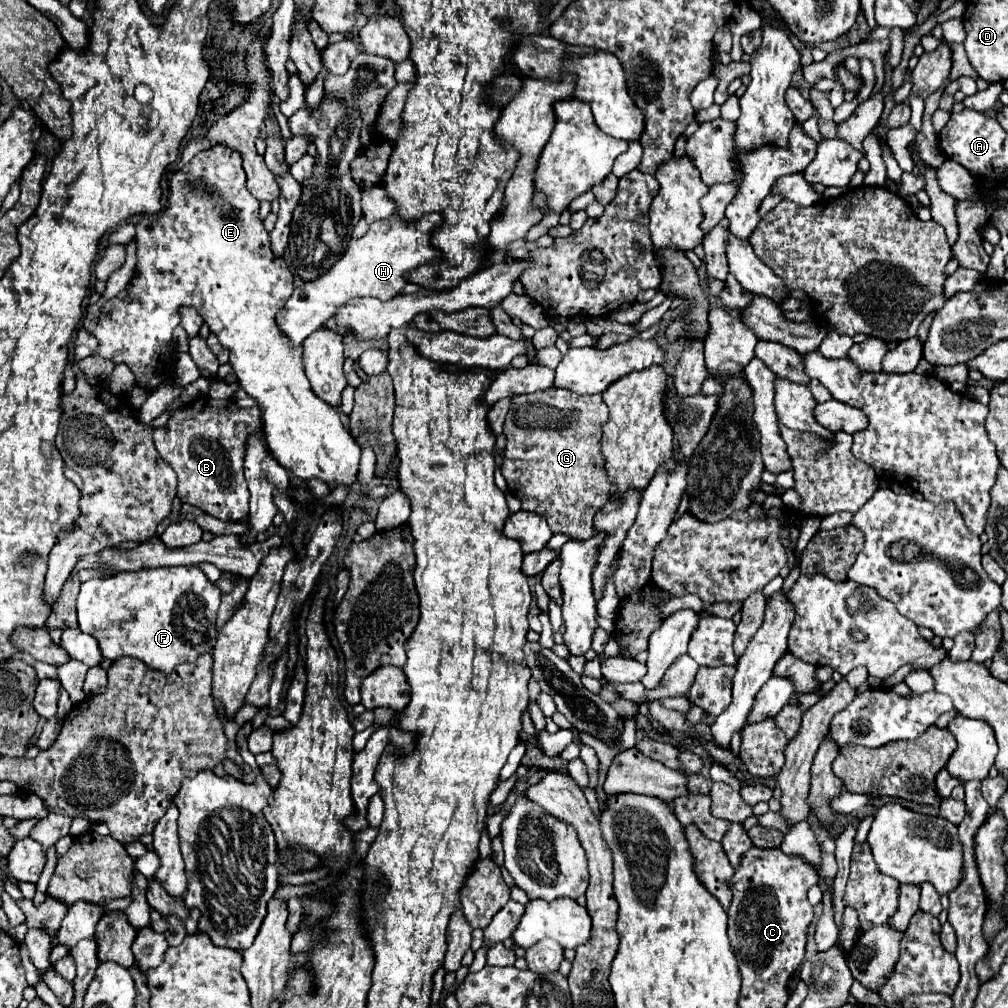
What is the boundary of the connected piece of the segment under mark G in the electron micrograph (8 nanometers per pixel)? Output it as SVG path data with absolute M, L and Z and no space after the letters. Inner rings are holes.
M552 386L552 388L542 390L542 392L532 392L532 394L524 394L524 396L514 396L514 404L512 404L510 412L508 412L508 422L504 424L504 434L506 434L508 442L506 442L506 454L504 454L502 474L504 474L506 482L508 482L510 492L522 502L522 510L530 510L530 512L536 512L536 514L544 516L546 522L548 522L548 526L552 528L552 534L566 534L570 540L588 540L590 536L596 534L594 516L596 516L598 510L616 494L616 484L610 482L608 472L606 472L606 468L604 468L606 460L604 460L604 456L602 456L602 426L606 424L606 420L608 420L608 408L606 408L606 404L604 404L604 400L602 400L602 394L580 396L580 394L572 392L572 390L562 390L562 388L554 388L554 386ZM580 414L584 416L586 422L590 422L592 430L586 430L586 432L582 432L582 430L576 432L576 430L574 430L576 422L574 422L572 418L578 418Z

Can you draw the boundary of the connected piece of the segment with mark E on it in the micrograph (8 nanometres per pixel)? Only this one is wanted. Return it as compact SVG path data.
M212 146L210 150L196 154L186 170L188 178L174 178L170 182L170 206L162 210L154 222L136 224L136 272L126 290L106 300L102 306L100 322L94 330L94 336L100 342L96 354L110 358L116 364L128 364L138 386L146 388L146 392L156 390L172 376L174 350L170 344L172 332L180 324L178 308L194 306L202 314L204 322L208 322L210 330L218 336L220 344L230 350L230 364L240 386L256 398L264 422L266 442L280 466L304 482L314 476L328 484L354 484L360 462L360 446L348 430L344 430L338 412L312 392L304 366L300 364L302 348L292 348L292 344L288 344L284 334L276 328L274 316L294 290L294 274L286 260L276 258L272 252L270 232L266 232L258 216L260 202L246 188L246 172L242 168L240 154L224 146Z

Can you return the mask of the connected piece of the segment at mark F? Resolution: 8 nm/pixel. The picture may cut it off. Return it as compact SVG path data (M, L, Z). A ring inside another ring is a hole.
M198 566L144 568L136 572L118 572L108 578L92 578L82 584L78 594L78 628L94 636L106 658L116 660L132 656L146 666L170 672L174 666L196 660L200 652L210 652L216 642L216 614L222 592L206 578Z

